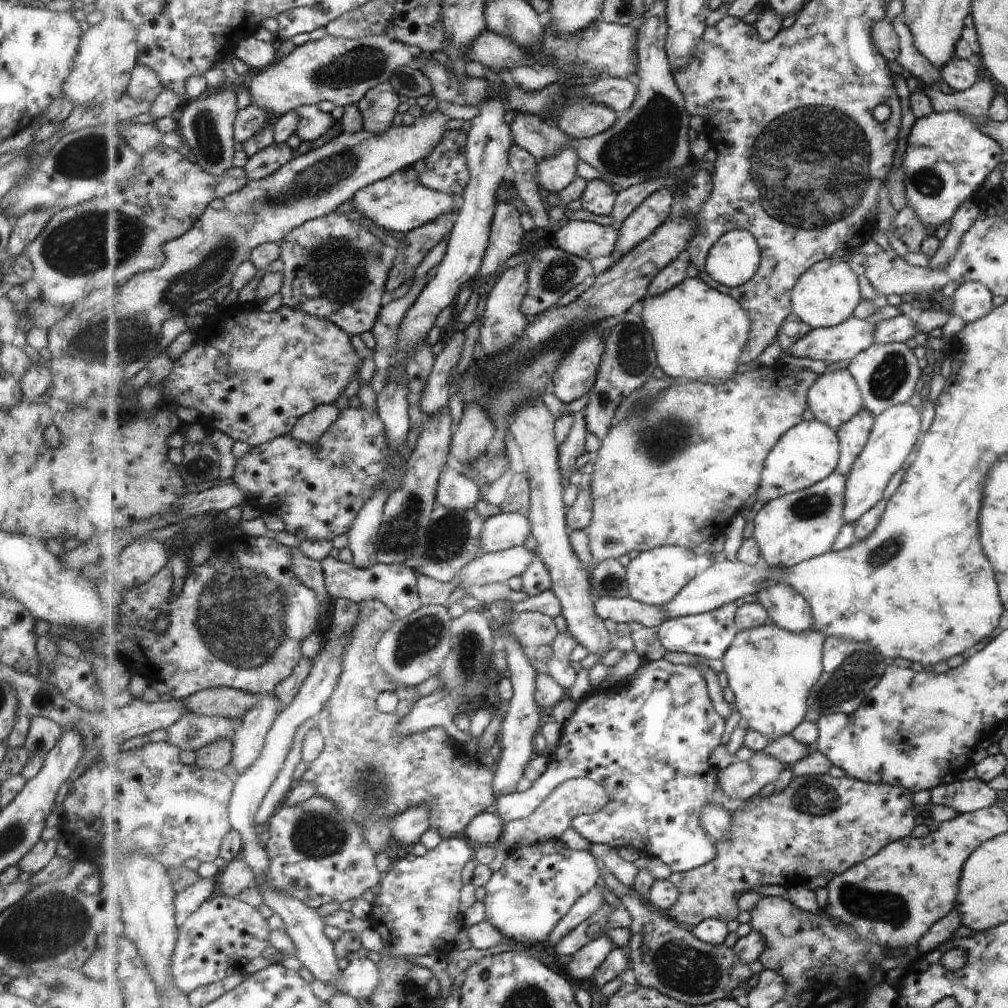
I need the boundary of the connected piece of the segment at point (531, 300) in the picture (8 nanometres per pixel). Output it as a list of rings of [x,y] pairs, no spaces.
[[[553,242],[545,243],[537,250],[537,254],[531,260],[528,272],[529,293],[525,296],[521,310],[525,316],[537,316],[543,314],[545,310],[556,306],[567,294],[574,289],[582,289],[585,287],[596,275],[596,270],[593,264],[585,258],[571,255],[562,250],[560,247],[554,245]]]

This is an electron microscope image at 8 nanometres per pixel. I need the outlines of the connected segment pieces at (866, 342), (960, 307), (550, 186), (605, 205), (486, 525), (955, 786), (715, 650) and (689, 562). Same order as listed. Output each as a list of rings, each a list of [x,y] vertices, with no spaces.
[[[851,317],[834,327],[819,327],[808,332],[789,349],[789,355],[811,360],[852,360],[874,345],[876,324]]]
[[[969,281],[957,286],[951,297],[951,312],[969,324],[983,318],[991,309],[991,291],[981,283]]]
[[[565,148],[555,158],[541,158],[537,160],[537,184],[543,194],[556,194],[565,190],[577,178],[576,162],[581,158],[577,148]]]
[[[593,180],[588,182],[579,199],[584,209],[599,216],[613,213],[617,196],[609,182]]]
[[[498,513],[485,519],[481,528],[482,554],[523,546],[528,535],[532,534],[532,524],[523,514]]]
[[[976,777],[973,780],[955,780],[951,784],[941,784],[928,791],[930,803],[947,806],[956,815],[982,810],[995,804],[997,791],[991,790]]]
[[[733,602],[712,612],[669,619],[659,626],[658,636],[667,651],[684,652],[704,659],[722,660],[740,632],[739,626],[735,623],[739,608],[739,604]]]
[[[663,546],[651,551],[639,553],[627,566],[627,585],[630,596],[651,606],[665,606],[681,594],[685,586],[705,572],[707,564],[703,560],[703,553],[689,550],[679,546]]]

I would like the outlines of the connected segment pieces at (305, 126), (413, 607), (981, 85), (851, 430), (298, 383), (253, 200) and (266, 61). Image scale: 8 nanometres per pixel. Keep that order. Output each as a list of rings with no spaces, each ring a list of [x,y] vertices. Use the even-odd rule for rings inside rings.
[[[302,105],[295,108],[299,114],[297,135],[301,142],[312,142],[323,137],[338,123],[330,113],[321,112],[317,106]]]
[[[328,557],[323,563],[327,590],[334,598],[342,597],[359,603],[363,600],[379,600],[389,610],[393,610],[400,619],[406,618],[424,606],[417,594],[417,576],[406,564],[385,565],[373,564],[367,568],[357,568],[355,564],[339,562]]]
[[[979,74],[977,80],[963,92],[946,95],[933,87],[921,90],[921,92],[929,99],[933,113],[959,110],[978,117],[986,117],[991,101],[996,94],[999,94],[993,88],[995,83],[993,79],[986,79]]]
[[[863,407],[856,417],[837,428],[841,453],[838,468],[844,476],[848,476],[857,457],[868,444],[870,433],[876,424],[876,416]]]
[[[245,302],[205,321],[193,346],[173,361],[170,375],[157,388],[163,395],[162,401],[169,398],[179,407],[198,411],[234,442],[253,448],[292,434],[297,422],[319,406],[337,404],[347,384],[359,374],[363,359],[361,352],[353,348],[351,336],[331,320],[284,304],[273,312],[263,312],[256,303]],[[223,356],[228,359],[227,368],[219,370],[217,362]]]
[[[436,110],[428,116],[417,117],[410,126],[393,125],[385,134],[375,134],[366,129],[355,134],[341,132],[325,146],[297,156],[272,176],[247,181],[239,191],[224,198],[215,198],[195,222],[192,230],[165,244],[165,264],[161,268],[137,274],[121,288],[93,290],[73,302],[71,310],[46,329],[46,347],[51,352],[51,358],[73,356],[85,362],[119,364],[132,368],[138,360],[159,354],[161,330],[166,320],[171,316],[184,316],[185,310],[193,304],[212,298],[212,294],[219,292],[221,288],[232,285],[237,270],[250,261],[252,253],[259,246],[284,242],[295,228],[303,226],[305,222],[329,216],[367,186],[384,180],[399,170],[411,169],[415,162],[429,158],[433,150],[443,142],[447,122],[449,118]]]
[[[243,38],[237,46],[235,56],[238,57],[250,70],[265,70],[277,62],[278,51],[272,44],[261,42],[257,38]]]

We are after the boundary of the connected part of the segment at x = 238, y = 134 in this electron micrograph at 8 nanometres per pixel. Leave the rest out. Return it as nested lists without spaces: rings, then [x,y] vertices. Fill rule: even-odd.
[[[251,103],[238,112],[234,130],[235,141],[244,144],[247,140],[257,136],[261,130],[265,130],[265,126],[269,126],[273,122],[276,122],[273,120],[273,114],[265,112],[257,104]]]

